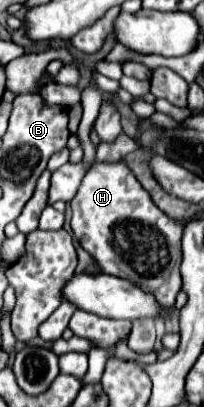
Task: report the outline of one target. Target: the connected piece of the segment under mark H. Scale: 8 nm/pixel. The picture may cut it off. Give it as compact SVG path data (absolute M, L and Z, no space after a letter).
M95 163L81 181L79 191L70 202L72 210L71 228L79 243L91 257L95 257L97 265L103 273L115 275L121 279L129 279L137 283L145 293L153 293L163 307L171 307L181 289L181 233L183 223L175 223L169 219L149 197L149 193L141 187L133 171L121 163Z

